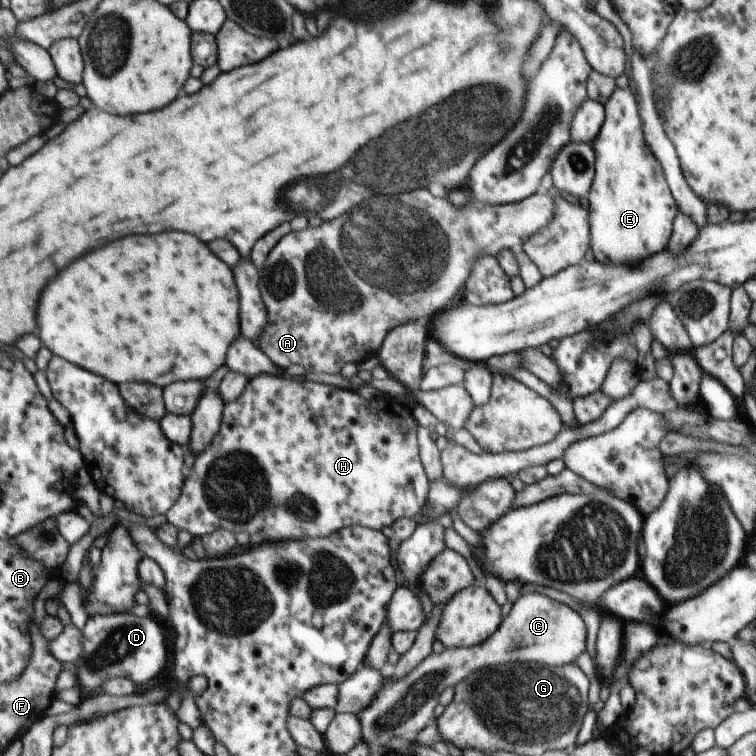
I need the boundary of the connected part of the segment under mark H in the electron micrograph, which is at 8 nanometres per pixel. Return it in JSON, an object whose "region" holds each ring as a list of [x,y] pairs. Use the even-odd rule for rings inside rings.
{"region":[[[261,374],[250,379],[245,392],[238,401],[227,402],[223,409],[223,426],[212,444],[202,454],[195,456],[192,468],[189,468],[188,478],[182,486],[180,502],[165,514],[168,521],[176,524],[180,530],[186,530],[193,538],[202,538],[205,534],[214,532],[216,528],[222,528],[224,520],[230,522],[246,522],[258,512],[258,497],[262,500],[260,508],[266,508],[268,504],[278,504],[280,508],[292,512],[296,518],[304,522],[304,536],[312,538],[327,537],[338,532],[344,527],[360,525],[374,530],[382,530],[395,524],[400,518],[415,519],[420,515],[420,510],[427,504],[427,496],[430,492],[430,482],[424,466],[422,466],[419,444],[417,441],[417,430],[419,424],[412,415],[412,410],[401,398],[393,398],[386,394],[379,394],[372,400],[364,400],[356,391],[346,390],[325,383],[306,380],[292,380],[284,376],[272,376],[272,374]]]}

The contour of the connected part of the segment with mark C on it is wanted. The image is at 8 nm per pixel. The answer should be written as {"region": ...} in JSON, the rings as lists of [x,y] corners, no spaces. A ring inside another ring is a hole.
{"region":[[[538,592],[524,593],[512,605],[510,613],[504,618],[503,625],[499,626],[499,629],[482,644],[474,645],[470,648],[445,648],[444,652],[440,654],[432,652],[418,666],[414,666],[404,678],[392,680],[392,678],[388,677],[383,684],[383,688],[379,690],[378,696],[368,705],[367,709],[362,709],[362,712],[357,715],[362,727],[361,740],[368,744],[368,748],[371,750],[370,754],[378,746],[384,748],[391,738],[400,738],[404,742],[412,742],[415,740],[416,734],[428,724],[428,720],[434,718],[434,706],[438,704],[436,694],[444,692],[448,686],[456,687],[466,678],[477,675],[480,670],[498,666],[498,664],[536,663],[546,666],[575,664],[578,656],[586,650],[587,640],[588,629],[586,628],[586,623],[576,610]]]}

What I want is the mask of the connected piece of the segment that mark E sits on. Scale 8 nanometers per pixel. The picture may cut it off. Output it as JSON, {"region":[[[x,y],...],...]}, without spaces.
{"region":[[[616,87],[608,101],[603,104],[606,107],[603,128],[596,140],[591,142],[596,156],[595,175],[587,199],[590,206],[591,248],[598,262],[630,266],[630,262],[632,265],[640,264],[652,254],[664,252],[670,244],[670,234],[674,234],[675,220],[680,213],[674,195],[670,194],[671,187],[664,174],[663,165],[656,158],[643,133],[643,119],[638,112],[638,103],[629,88]]]}

